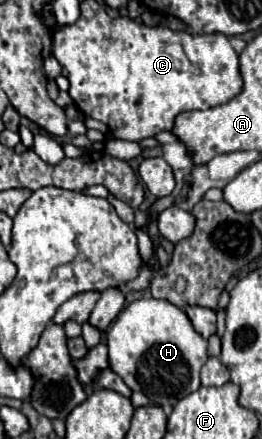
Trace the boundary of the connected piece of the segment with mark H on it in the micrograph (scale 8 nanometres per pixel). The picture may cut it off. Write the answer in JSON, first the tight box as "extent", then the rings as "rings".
{"extent":[107,297,207,409],"rings":[[[143,297],[129,303],[107,331],[109,369],[117,373],[131,391],[141,391],[163,409],[199,389],[199,369],[207,361],[207,341],[193,329],[181,307],[169,301]]]}

